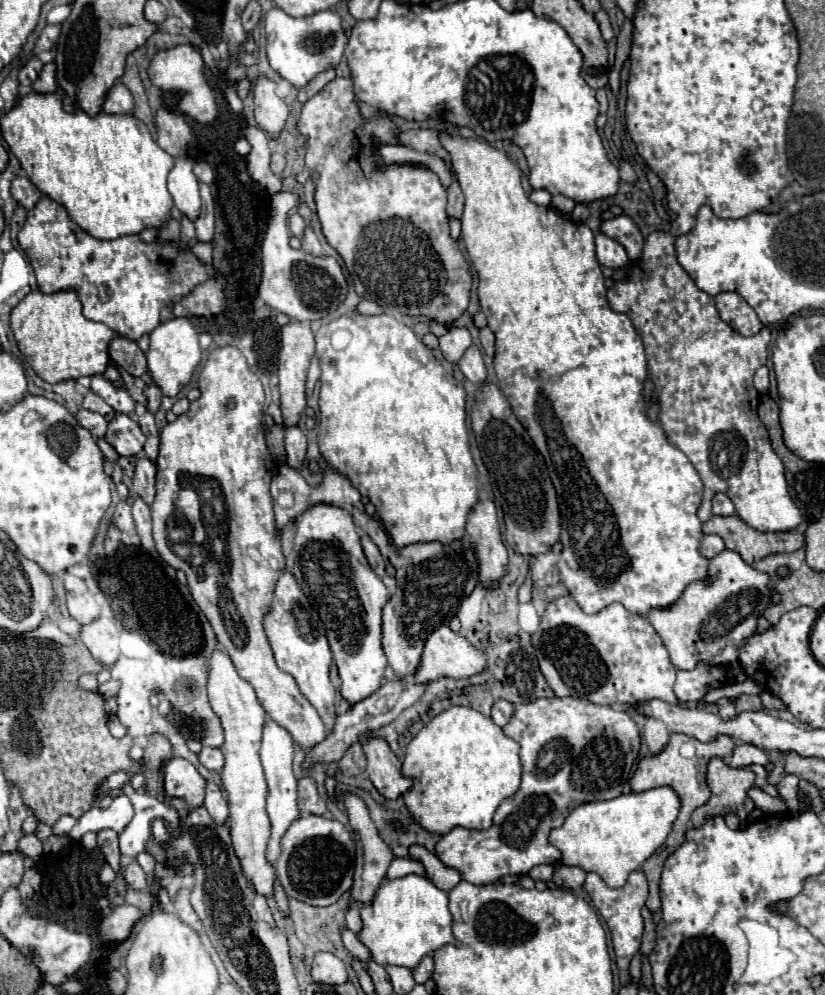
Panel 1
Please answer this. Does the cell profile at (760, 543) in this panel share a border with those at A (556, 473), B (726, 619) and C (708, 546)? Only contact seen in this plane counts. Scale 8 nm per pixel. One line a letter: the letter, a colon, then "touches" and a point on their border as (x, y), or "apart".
A: touches (701, 528)
B: touches (740, 555)
C: touches (720, 537)

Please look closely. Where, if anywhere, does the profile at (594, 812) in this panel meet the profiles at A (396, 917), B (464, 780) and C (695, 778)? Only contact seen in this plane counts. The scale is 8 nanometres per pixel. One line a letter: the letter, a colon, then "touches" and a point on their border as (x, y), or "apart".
A: apart
B: apart
C: touches (675, 819)

